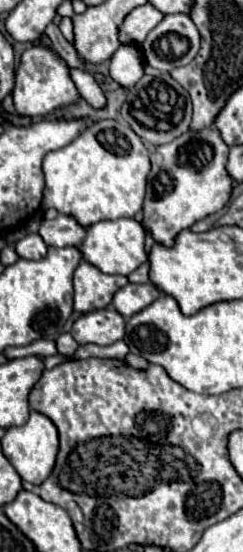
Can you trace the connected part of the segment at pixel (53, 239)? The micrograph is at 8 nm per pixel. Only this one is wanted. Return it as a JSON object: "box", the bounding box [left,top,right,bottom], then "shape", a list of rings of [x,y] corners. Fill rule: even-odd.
{"box":[40,215,86,247],"shape":[[[58,215],[52,221],[42,221],[40,237],[52,247],[66,247],[66,245],[80,245],[86,235],[86,227],[82,233],[82,225],[72,215]]]}

